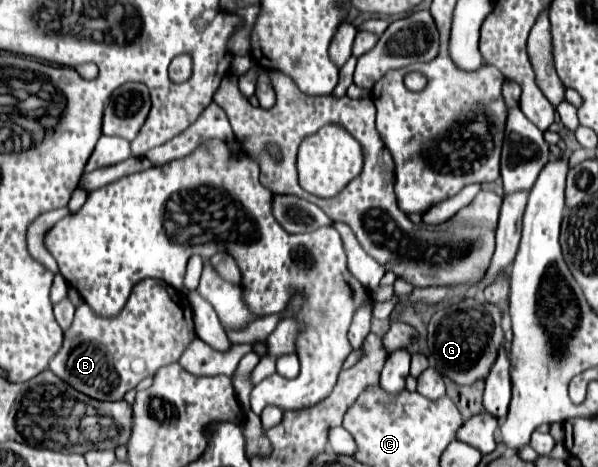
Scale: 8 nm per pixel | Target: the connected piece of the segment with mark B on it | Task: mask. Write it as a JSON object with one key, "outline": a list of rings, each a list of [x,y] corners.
{"outline":[[[141,280],[115,318],[101,318],[87,304],[75,310],[75,320],[65,332],[65,342],[49,368],[75,390],[95,400],[121,400],[143,378],[153,376],[161,366],[179,360],[187,342],[197,338],[187,296],[163,280]]]}

